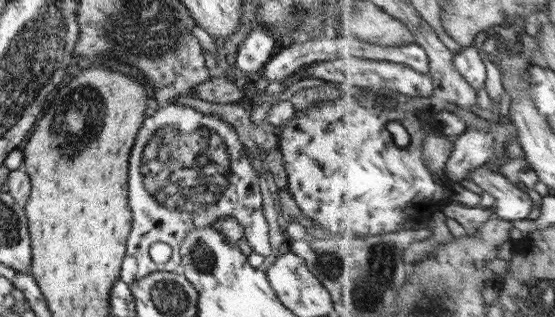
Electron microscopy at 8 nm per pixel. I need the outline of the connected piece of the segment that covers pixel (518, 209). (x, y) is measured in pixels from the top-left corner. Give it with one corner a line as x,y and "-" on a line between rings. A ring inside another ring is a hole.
484,166
468,173
467,178
479,182
484,192
489,192
495,197
495,213
501,219
527,219
533,211
533,199
525,191
517,189
507,177
501,173
493,173
484,169

